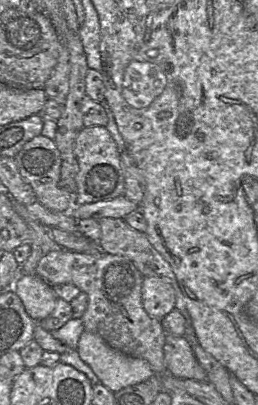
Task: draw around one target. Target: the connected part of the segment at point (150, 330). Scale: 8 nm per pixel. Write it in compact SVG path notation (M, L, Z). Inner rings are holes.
M64 248L46 253L38 262L35 273L51 286L73 284L88 296L87 309L82 321L84 329L99 335L112 348L148 362L155 375L168 374L164 362L163 347L166 333L161 321L151 317L143 308L143 275L126 257L103 252L78 253Z

